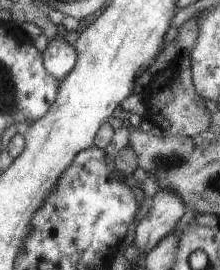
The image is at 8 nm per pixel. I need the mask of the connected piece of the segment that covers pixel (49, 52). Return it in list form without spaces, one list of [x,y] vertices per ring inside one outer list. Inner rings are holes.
[[[59,33],[47,41],[46,48],[42,50],[42,56],[44,57],[46,72],[61,80],[75,66],[77,52],[62,38],[62,33]]]

